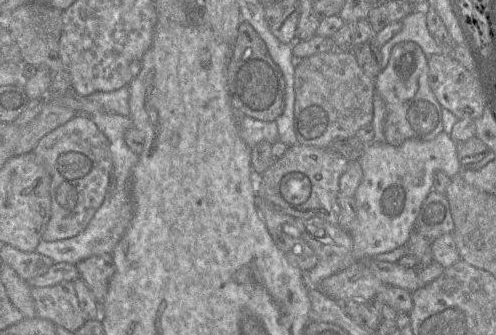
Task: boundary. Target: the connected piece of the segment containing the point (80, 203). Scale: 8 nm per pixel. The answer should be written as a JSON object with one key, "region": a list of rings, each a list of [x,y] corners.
{"region":[[[76,114],[42,137],[32,152],[51,178],[51,216],[41,239],[57,241],[78,235],[102,205],[109,189],[113,169],[109,140],[90,116]]]}

